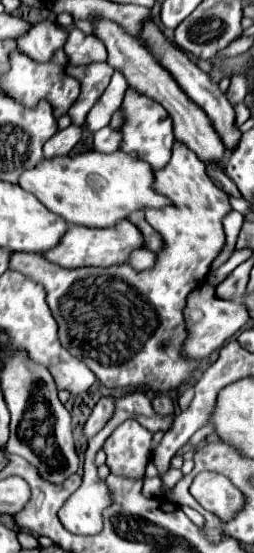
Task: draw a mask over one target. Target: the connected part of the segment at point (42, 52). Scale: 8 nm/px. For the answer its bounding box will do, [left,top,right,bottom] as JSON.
[17,19,69,63]

